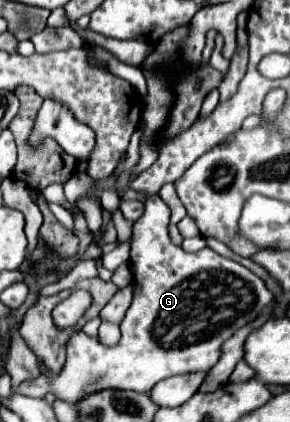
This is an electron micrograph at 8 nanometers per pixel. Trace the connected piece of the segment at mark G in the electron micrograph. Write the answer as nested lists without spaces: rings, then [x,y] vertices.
[[[158,194],[150,196],[144,206],[142,218],[134,224],[130,250],[138,288],[132,306],[120,322],[120,342],[104,346],[98,338],[84,334],[84,330],[74,330],[66,346],[64,368],[54,376],[26,382],[16,392],[34,398],[54,394],[58,400],[76,406],[100,390],[150,392],[162,378],[208,372],[220,358],[222,342],[238,328],[254,322],[272,302],[274,296],[264,280],[236,260],[224,258],[210,248],[188,254],[174,246],[168,238],[170,208]]]

